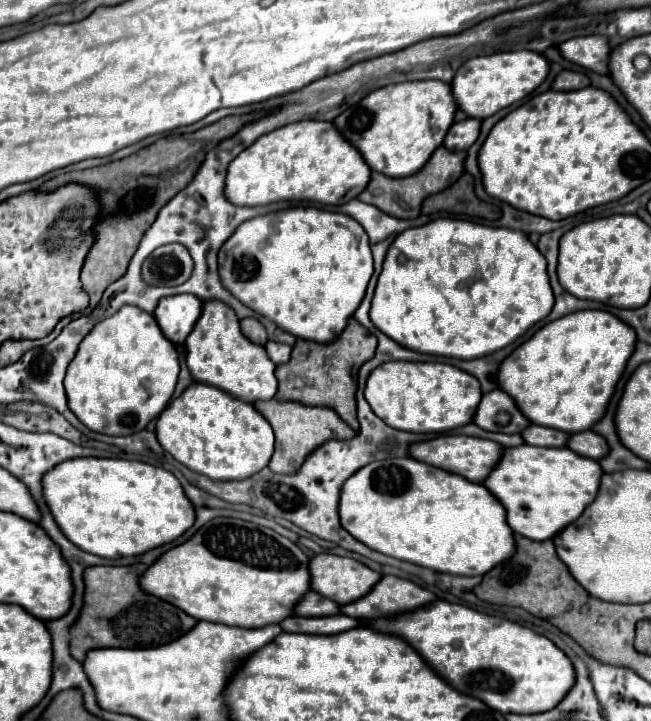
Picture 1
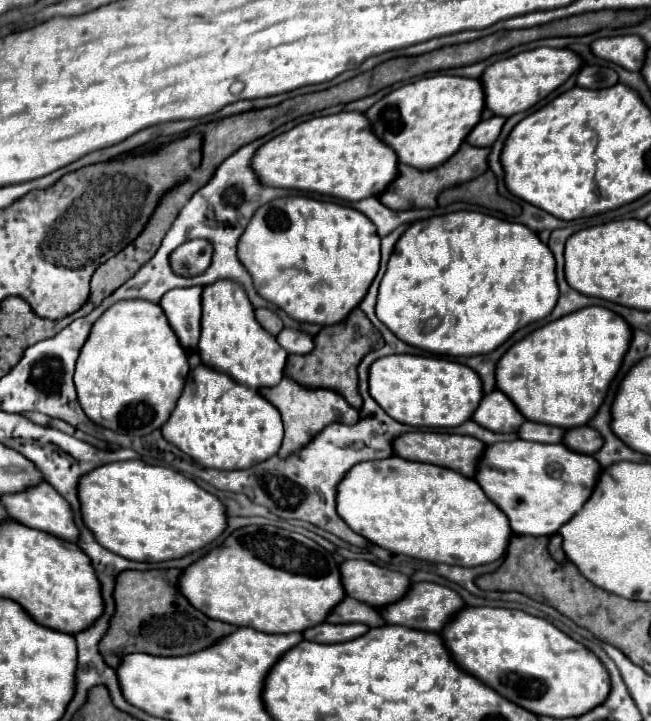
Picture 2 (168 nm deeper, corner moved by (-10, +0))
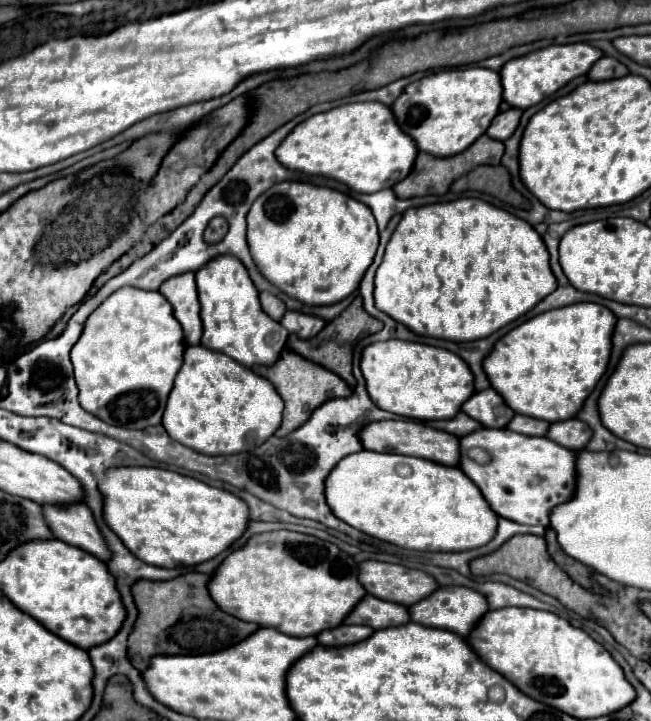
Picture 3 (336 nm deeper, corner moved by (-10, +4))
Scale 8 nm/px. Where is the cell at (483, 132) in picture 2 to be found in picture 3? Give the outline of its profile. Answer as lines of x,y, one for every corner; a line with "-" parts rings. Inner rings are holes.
509,108
509,110
501,112
491,122
487,134
491,134
491,138
495,138
495,140
507,140
517,130
521,114
523,114
523,110
519,110
519,108

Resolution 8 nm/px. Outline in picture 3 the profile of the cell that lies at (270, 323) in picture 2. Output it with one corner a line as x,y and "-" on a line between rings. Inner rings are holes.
261,292
261,306
275,320
281,320
283,314
285,314
285,304
271,292

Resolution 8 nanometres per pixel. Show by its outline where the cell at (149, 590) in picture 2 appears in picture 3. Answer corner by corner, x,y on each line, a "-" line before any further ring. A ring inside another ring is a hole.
189,572
175,580
151,582
139,580
133,586
133,596
139,608
133,636
129,640
129,660
137,670
145,670
149,660
159,654
209,654
235,646
259,630
259,624
239,620
225,614
209,596
207,584
211,576

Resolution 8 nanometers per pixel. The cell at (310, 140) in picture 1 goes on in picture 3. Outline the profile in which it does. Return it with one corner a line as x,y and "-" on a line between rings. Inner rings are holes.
355,102
315,114
295,126
277,148
277,160
291,170
329,176
355,192
371,194
401,182
409,174
417,152
415,140
395,124
389,106
381,102

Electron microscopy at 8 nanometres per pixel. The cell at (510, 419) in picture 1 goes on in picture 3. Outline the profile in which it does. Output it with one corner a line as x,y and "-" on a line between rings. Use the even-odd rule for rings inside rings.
493,388
475,392
475,396
471,396
461,410
487,428
505,428
515,414

